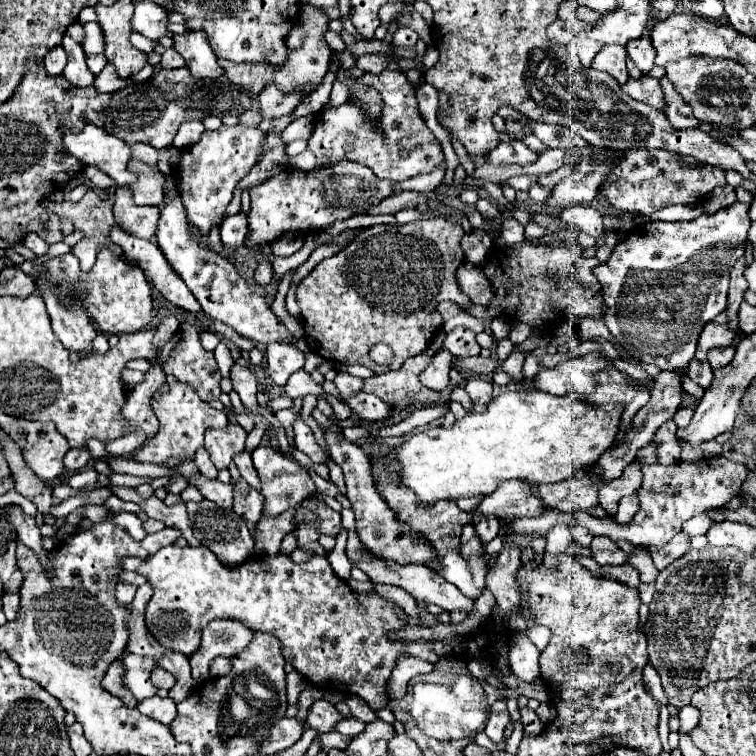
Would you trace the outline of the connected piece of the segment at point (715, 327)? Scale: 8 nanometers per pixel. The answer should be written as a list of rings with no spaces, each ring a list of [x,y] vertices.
[[[724,311],[715,317],[712,323],[704,325],[704,331],[700,333],[700,339],[698,339],[696,359],[706,359],[708,351],[714,349],[714,347],[732,345],[734,337],[736,337],[736,333],[728,327],[728,317],[726,311]]]

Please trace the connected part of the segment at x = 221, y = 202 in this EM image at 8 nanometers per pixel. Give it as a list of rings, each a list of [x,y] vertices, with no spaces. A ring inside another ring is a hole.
[[[238,123],[234,127],[222,125],[218,131],[204,131],[202,139],[182,153],[180,163],[176,167],[180,181],[178,191],[188,211],[190,227],[198,235],[206,237],[212,231],[212,227],[222,223],[224,211],[232,201],[234,187],[240,183],[242,177],[248,175],[248,171],[260,159],[262,143],[264,131],[260,131],[258,127],[246,127]]]

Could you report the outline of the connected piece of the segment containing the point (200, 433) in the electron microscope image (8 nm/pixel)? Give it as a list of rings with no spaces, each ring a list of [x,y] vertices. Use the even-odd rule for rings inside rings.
[[[176,383],[164,397],[152,399],[152,409],[160,421],[160,431],[152,439],[148,439],[144,447],[136,453],[136,461],[144,463],[148,461],[164,465],[170,459],[192,461],[196,449],[204,445],[204,433],[208,429],[224,429],[228,425],[228,417],[224,411],[218,411],[208,403],[200,401],[198,395],[184,383]]]

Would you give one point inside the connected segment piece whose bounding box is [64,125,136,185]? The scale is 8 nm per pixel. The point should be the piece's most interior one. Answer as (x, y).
(92, 146)

